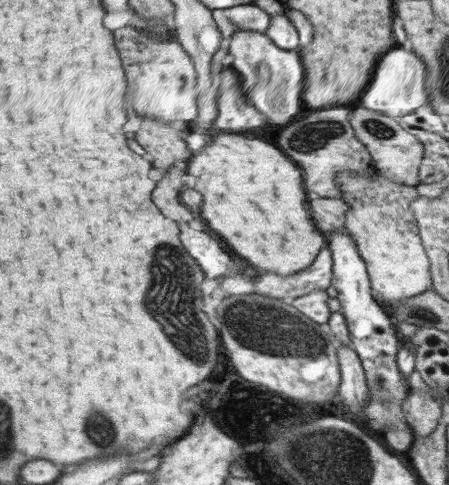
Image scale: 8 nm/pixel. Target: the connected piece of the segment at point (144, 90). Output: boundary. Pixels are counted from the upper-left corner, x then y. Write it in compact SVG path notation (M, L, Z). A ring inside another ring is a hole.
M126 28L117 29L114 34L117 34L115 40L122 54L125 74L131 73L133 90L129 98L135 114L159 121L183 121L188 124L189 120L196 118L195 96L191 96L195 88L194 64L191 64L188 53L180 43L174 39L147 39Z

